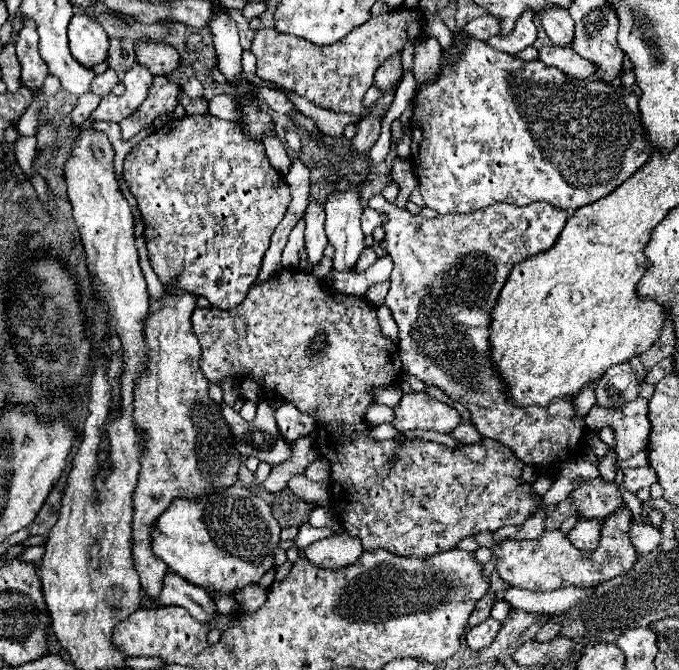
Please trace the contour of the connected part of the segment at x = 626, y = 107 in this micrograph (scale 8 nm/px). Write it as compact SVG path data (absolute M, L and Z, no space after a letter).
M468 41L460 61L452 67L442 65L438 79L424 85L414 97L414 115L412 115L412 163L418 177L418 187L426 207L436 213L470 213L480 207L494 203L512 203L512 205L530 205L534 201L546 201L558 209L580 209L590 205L606 195L610 195L618 185L622 185L630 175L634 175L648 161L648 145L644 141L644 131L640 125L638 111L638 93L634 89L622 89L620 79L614 83L590 81L590 79L570 79L556 67L546 67L540 59L524 63L516 57L488 47L484 41Z

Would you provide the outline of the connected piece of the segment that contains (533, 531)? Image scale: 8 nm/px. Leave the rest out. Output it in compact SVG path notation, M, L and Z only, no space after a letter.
M544 505L540 511L536 511L534 517L530 517L526 523L522 525L510 525L510 527L502 527L496 531L496 535L500 539L538 539L544 533L544 521L546 521L546 511L548 507Z

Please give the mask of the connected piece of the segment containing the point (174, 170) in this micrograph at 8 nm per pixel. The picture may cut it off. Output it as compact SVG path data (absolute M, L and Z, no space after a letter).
M188 115L144 137L124 159L124 179L142 213L148 259L162 285L172 285L174 271L178 271L180 291L202 295L216 309L236 307L254 285L270 237L290 203L290 189L268 163L264 143L246 141L234 121Z

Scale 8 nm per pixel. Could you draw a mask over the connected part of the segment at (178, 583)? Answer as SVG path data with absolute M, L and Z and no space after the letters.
M170 569L166 573L166 581L162 585L162 593L158 601L150 601L150 597L146 597L146 605L148 607L180 605L180 607L186 607L188 613L200 623L210 621L216 611L216 605L210 599L210 595L206 595L206 589L198 585L190 585L188 581L182 581L182 577L176 577L176 573Z

